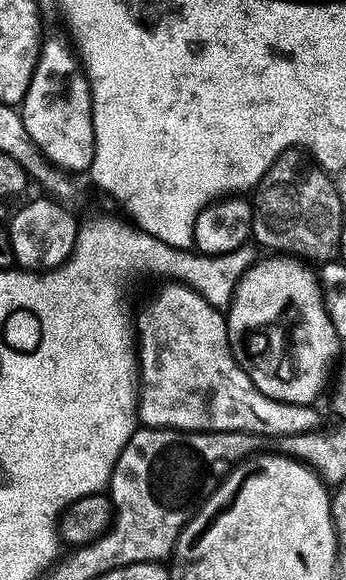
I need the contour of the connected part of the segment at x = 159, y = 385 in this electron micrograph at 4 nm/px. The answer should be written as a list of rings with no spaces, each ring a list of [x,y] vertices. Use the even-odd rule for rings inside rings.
[[[179,281],[169,282],[156,295],[153,303],[145,305],[140,313],[140,317],[134,321],[138,330],[138,366],[140,368],[140,393],[138,396],[138,419],[145,427],[175,427],[178,431],[250,431],[254,435],[263,435],[265,437],[275,437],[277,435],[301,435],[307,431],[321,430],[320,415],[315,410],[315,406],[307,403],[283,403],[277,399],[266,397],[250,381],[247,373],[238,365],[238,361],[232,356],[232,346],[228,340],[228,321],[225,312],[219,307],[210,305],[192,287],[185,287]]]

